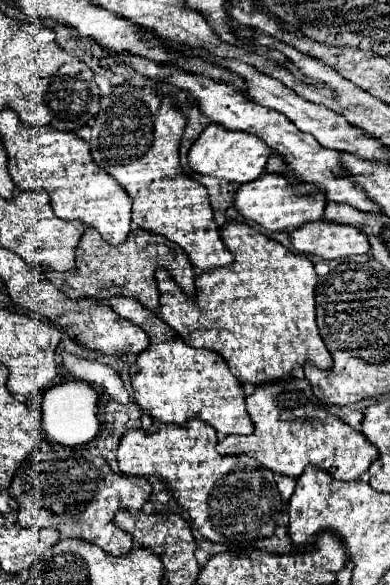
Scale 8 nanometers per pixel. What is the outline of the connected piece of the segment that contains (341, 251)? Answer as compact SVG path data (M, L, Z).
M324 220L296 228L290 234L290 240L296 252L314 254L324 260L366 254L370 250L368 238L364 236L362 230L348 224L336 224Z

